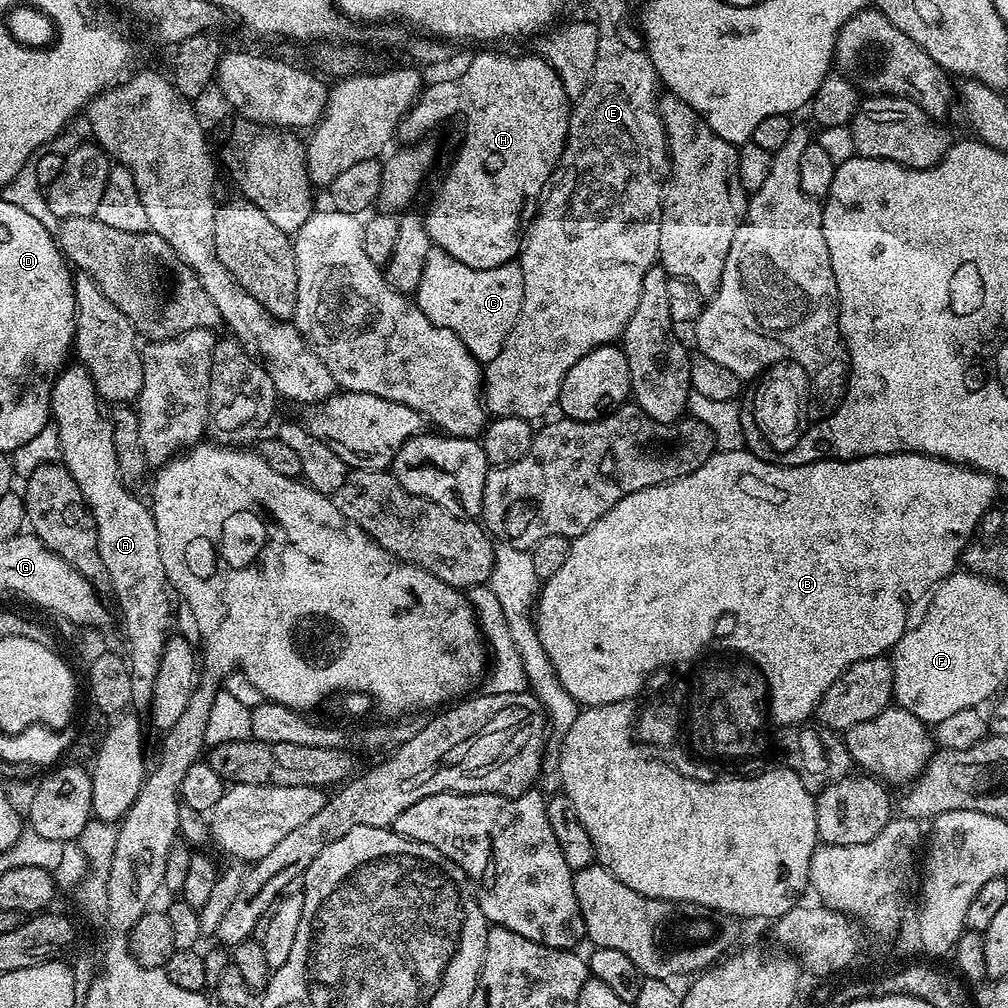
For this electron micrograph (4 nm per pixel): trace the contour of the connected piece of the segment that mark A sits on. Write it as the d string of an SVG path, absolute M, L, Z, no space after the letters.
M69 363L53 380L50 416L58 430L60 460L74 482L78 482L78 490L82 490L82 498L92 512L98 534L98 554L102 554L107 583L112 584L120 603L124 636L128 639L126 659L132 669L131 707L147 709L152 703L158 666L170 635L168 627L172 624L173 597L162 566L162 550L158 550L158 526L151 507L145 501L143 504L118 474L112 421L105 401L100 399L83 364Z

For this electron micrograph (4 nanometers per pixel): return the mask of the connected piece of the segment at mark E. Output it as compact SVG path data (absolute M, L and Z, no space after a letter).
M612 20L609 24L599 25L599 40L597 42L597 58L594 62L593 76L579 99L575 101L568 117L568 137L564 143L564 153L560 156L555 173L550 181L550 187L543 193L525 233L524 243L518 257L522 270L522 310L502 346L502 350L490 361L482 372L482 403L493 417L517 416L529 422L536 419L555 405L560 398L562 378L570 374L570 366L578 362L578 358L586 358L590 350L601 348L603 344L616 344L623 337L626 322L630 322L630 314L634 314L634 306L638 306L638 294L642 294L642 278L646 278L646 270L657 263L660 254L660 223L662 222L662 202L664 188L662 182L667 181L670 171L668 158L668 136L664 133L664 123L660 117L658 107L658 77L652 59L643 47L635 48L628 40L620 35L624 28L618 21Z

